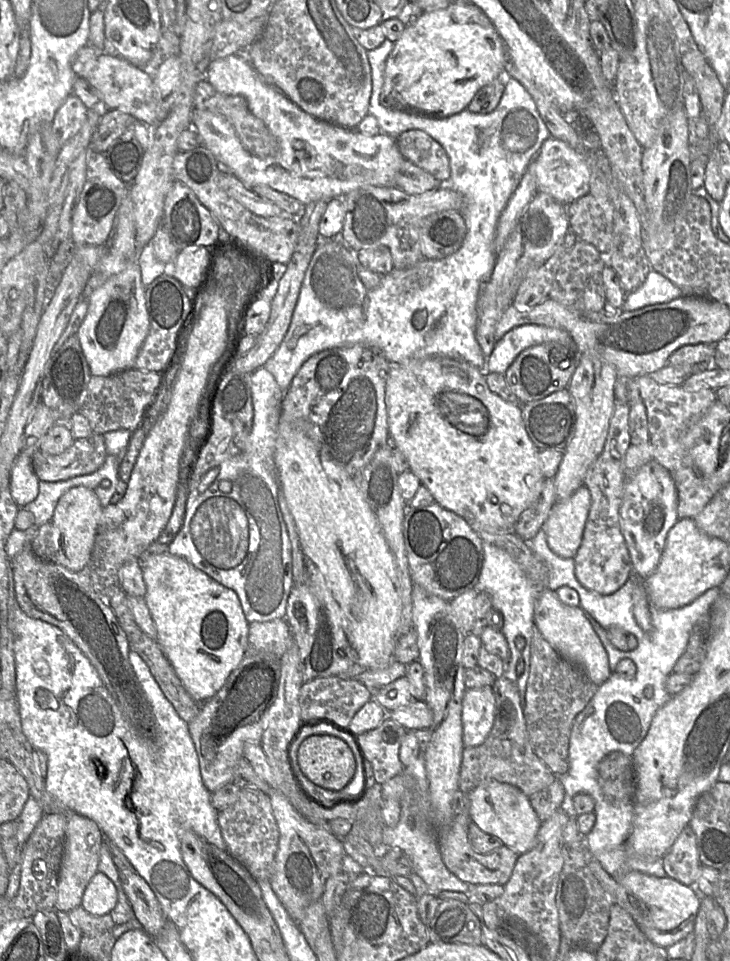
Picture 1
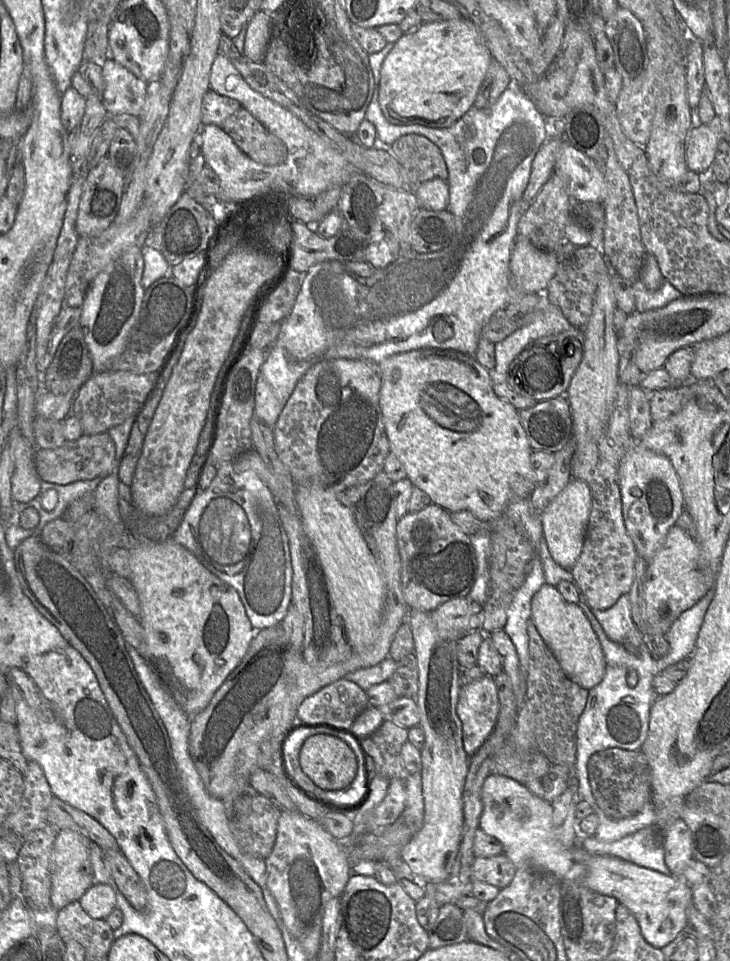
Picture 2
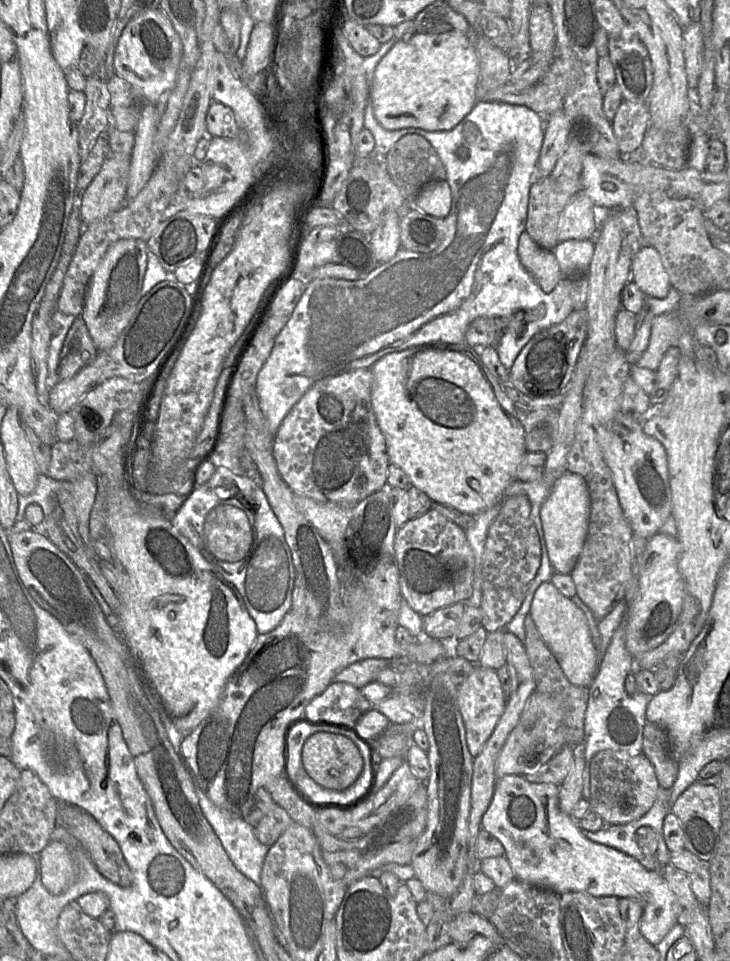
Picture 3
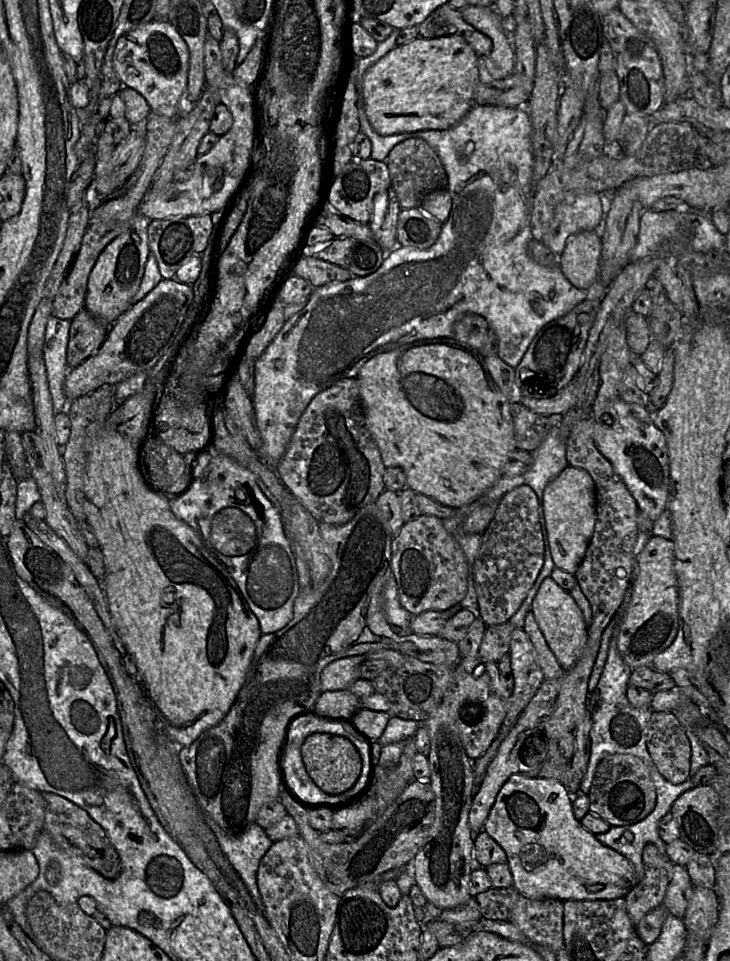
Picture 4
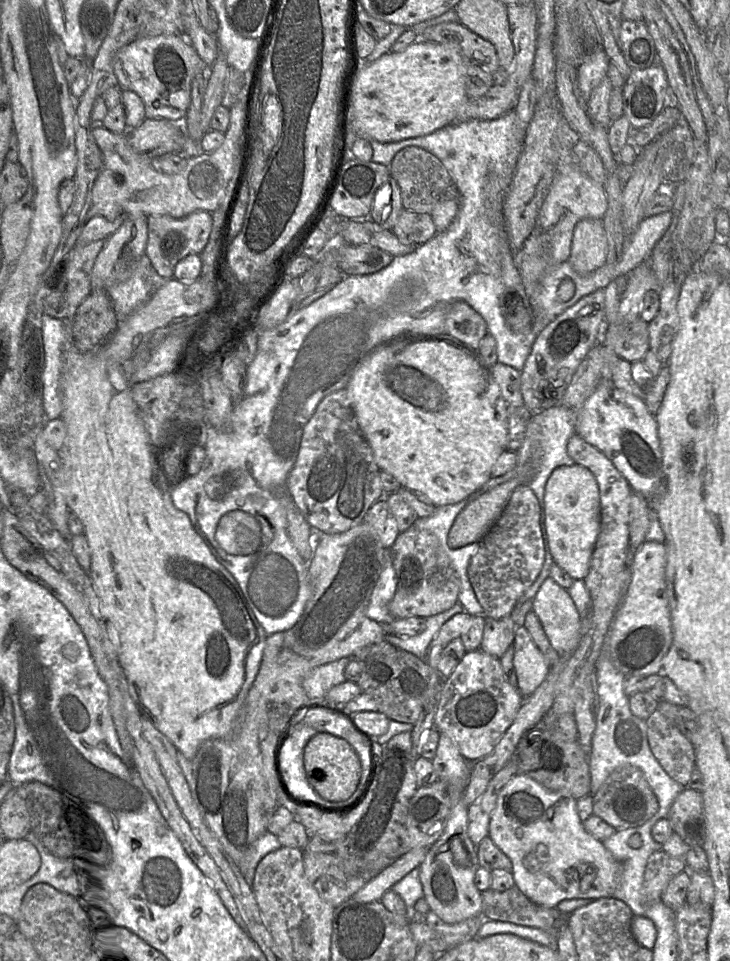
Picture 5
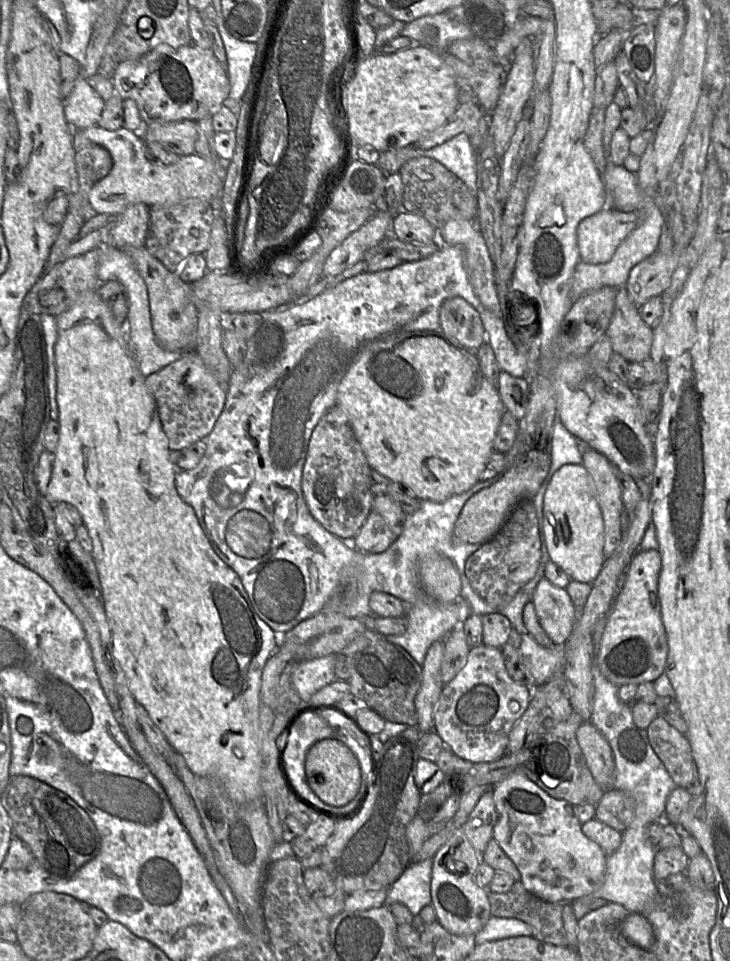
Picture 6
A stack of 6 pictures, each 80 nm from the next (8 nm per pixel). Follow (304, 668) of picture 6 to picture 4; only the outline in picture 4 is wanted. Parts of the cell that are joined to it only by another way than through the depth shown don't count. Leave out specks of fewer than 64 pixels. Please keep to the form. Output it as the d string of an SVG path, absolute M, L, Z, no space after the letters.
M353 656L327 665L320 677L322 692L348 689L359 678L359 667L365 660L365 656Z

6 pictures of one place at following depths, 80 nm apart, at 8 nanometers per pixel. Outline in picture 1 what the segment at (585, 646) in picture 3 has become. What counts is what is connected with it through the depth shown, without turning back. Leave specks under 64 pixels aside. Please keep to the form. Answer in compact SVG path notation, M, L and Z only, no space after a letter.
M545 588L536 601L534 624L557 653L569 663L579 667L595 685L600 686L608 680L611 675L608 655L587 614L580 606L564 604L556 591Z

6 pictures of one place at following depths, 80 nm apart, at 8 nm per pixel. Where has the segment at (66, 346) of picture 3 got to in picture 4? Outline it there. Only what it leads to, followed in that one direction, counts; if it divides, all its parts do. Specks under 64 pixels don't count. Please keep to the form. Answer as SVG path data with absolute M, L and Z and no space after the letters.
M85 307L75 315L71 320L66 353L69 370L78 367L99 350L110 326Z

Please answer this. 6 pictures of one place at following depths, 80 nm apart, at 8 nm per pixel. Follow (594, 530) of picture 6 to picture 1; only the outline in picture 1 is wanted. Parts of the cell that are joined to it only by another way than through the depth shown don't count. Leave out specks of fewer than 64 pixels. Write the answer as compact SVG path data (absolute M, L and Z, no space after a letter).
M582 485L569 498L557 501L544 523L551 550L562 558L574 558L581 545L591 507L591 493Z

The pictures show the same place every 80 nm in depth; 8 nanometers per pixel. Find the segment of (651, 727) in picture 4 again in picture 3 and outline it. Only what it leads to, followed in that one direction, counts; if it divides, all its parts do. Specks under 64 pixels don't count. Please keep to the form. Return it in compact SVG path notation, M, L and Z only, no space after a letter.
M647 722L643 731L643 754L652 763L660 787L670 789L679 772L679 760L672 754L667 733L663 727Z

